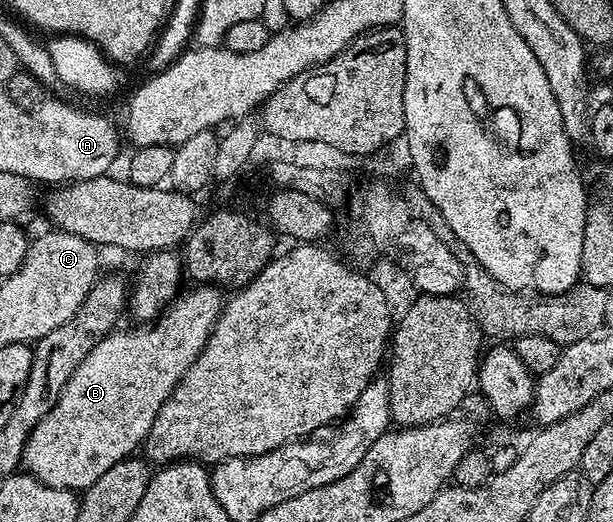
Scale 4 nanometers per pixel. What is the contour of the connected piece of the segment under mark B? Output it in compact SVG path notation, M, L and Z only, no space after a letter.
M198 285L193 289L195 291L190 291L187 295L186 292L179 294L178 298L149 325L138 325L135 331L122 331L123 329L118 329L109 335L105 335L94 346L92 353L88 353L88 357L84 357L84 361L80 361L80 365L76 365L76 373L72 373L72 377L68 377L68 381L64 385L64 389L60 393L56 405L52 405L52 409L48 409L48 413L38 422L36 429L32 429L32 433L24 445L21 466L24 468L25 474L31 475L33 479L40 480L44 485L52 485L56 489L81 493L87 487L91 487L102 474L108 473L108 469L112 469L112 465L116 465L121 459L131 458L137 452L134 450L137 447L139 450L145 444L146 435L152 429L152 421L156 421L156 417L160 413L164 401L172 393L172 389L184 377L184 373L188 373L188 369L196 361L196 357L200 357L200 353L204 349L204 345L216 325L218 314L220 314L224 306L224 295L221 295L223 292L217 286Z

